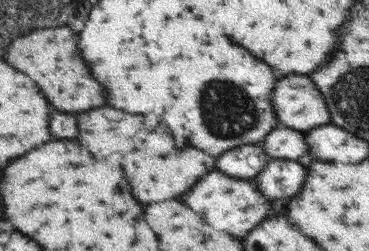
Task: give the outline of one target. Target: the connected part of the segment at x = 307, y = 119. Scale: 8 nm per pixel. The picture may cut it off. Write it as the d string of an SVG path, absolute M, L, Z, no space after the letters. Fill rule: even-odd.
M308 74L291 75L275 83L271 104L280 126L302 132L331 122L331 112L321 90Z

